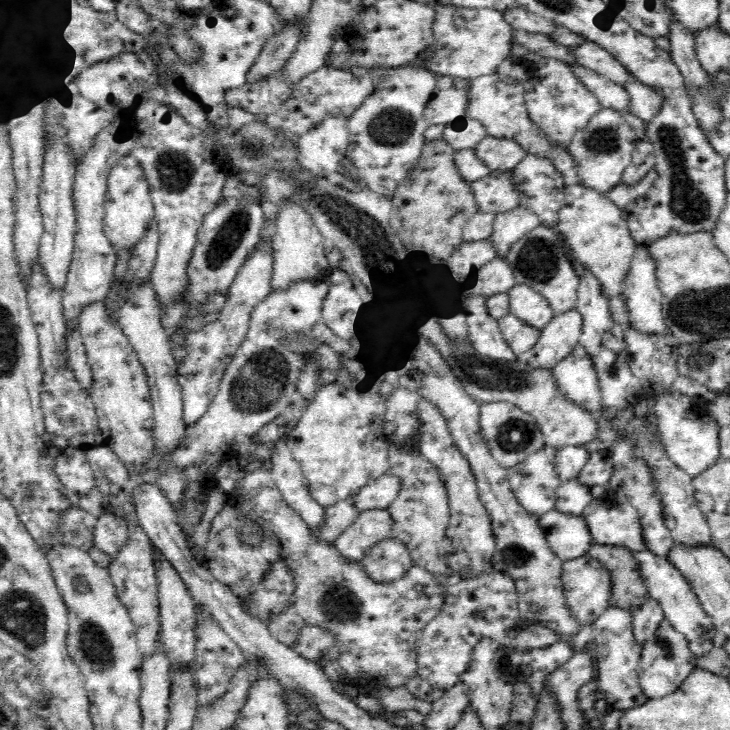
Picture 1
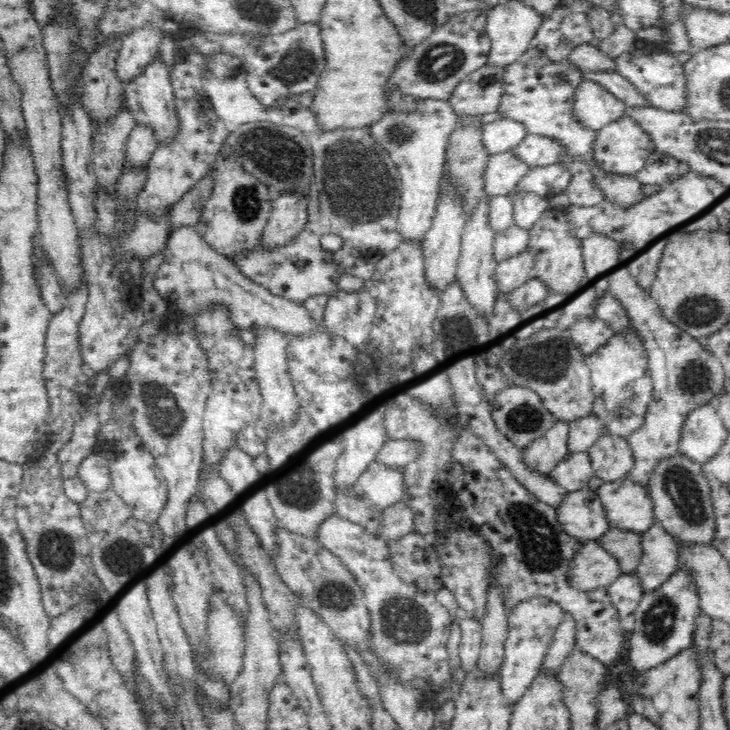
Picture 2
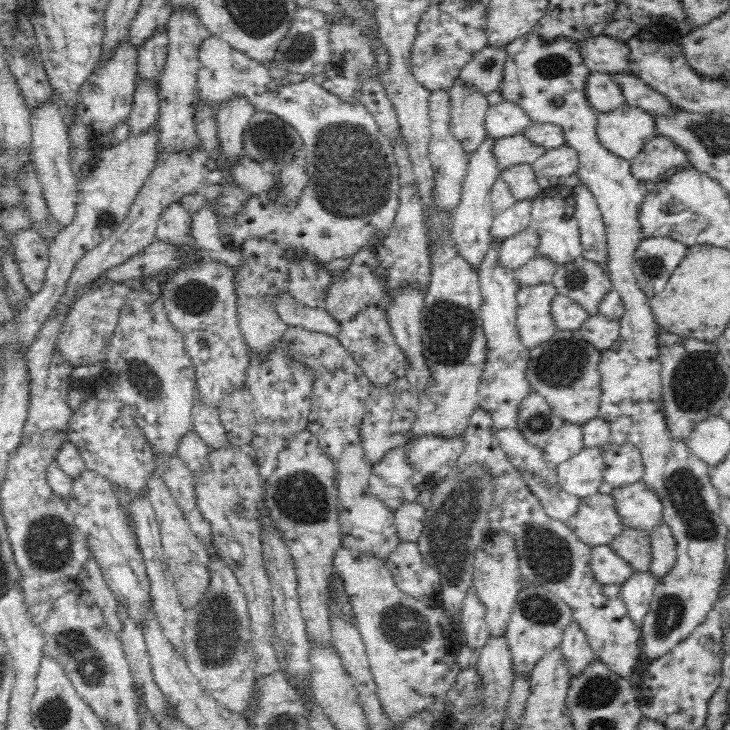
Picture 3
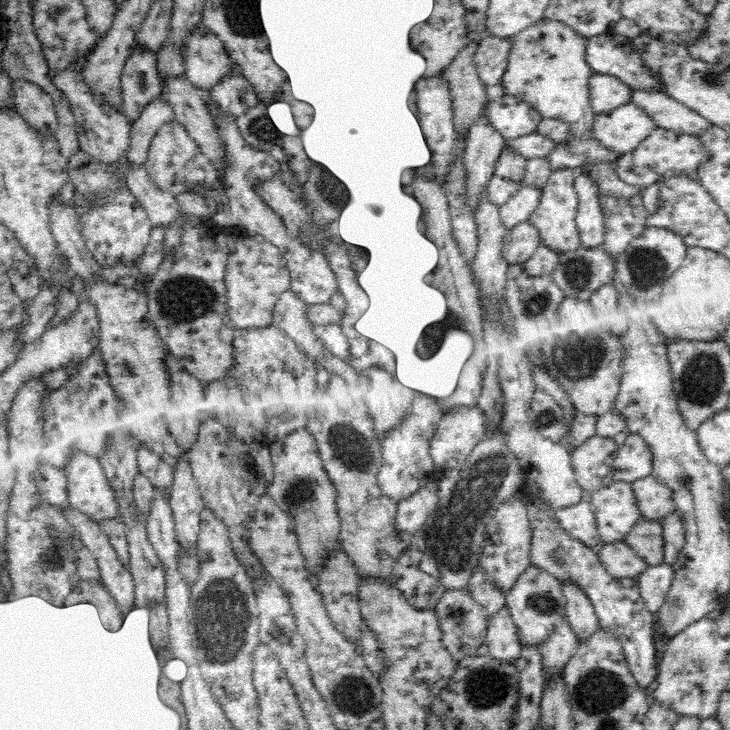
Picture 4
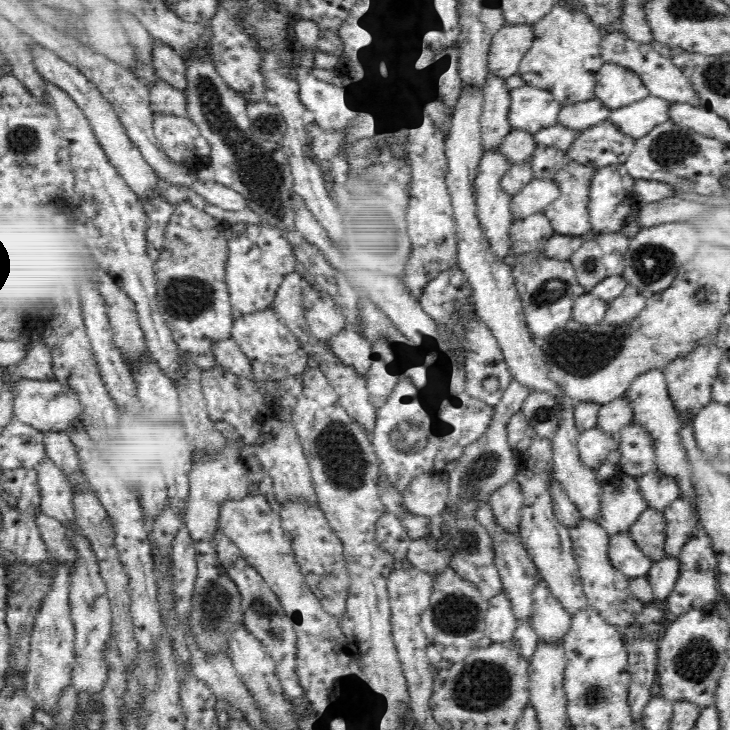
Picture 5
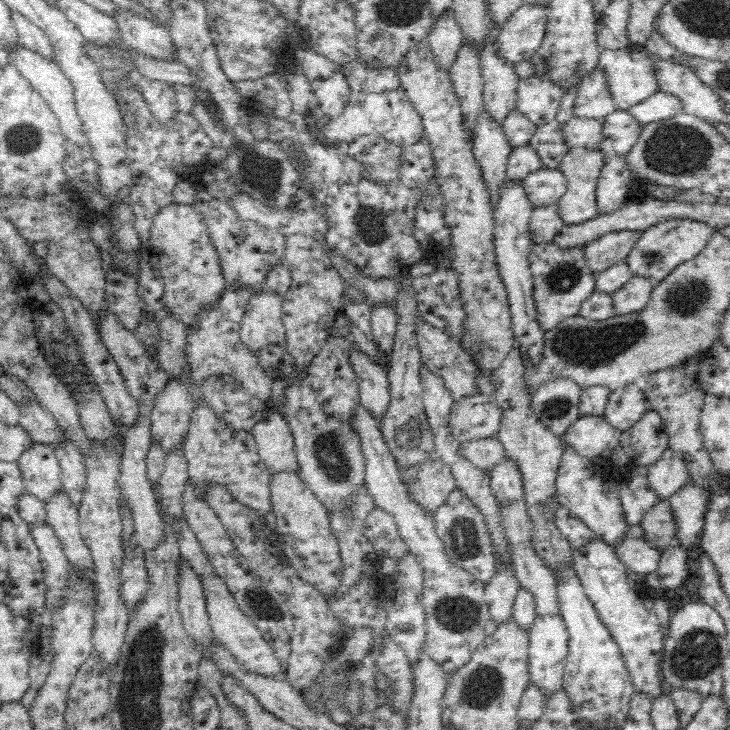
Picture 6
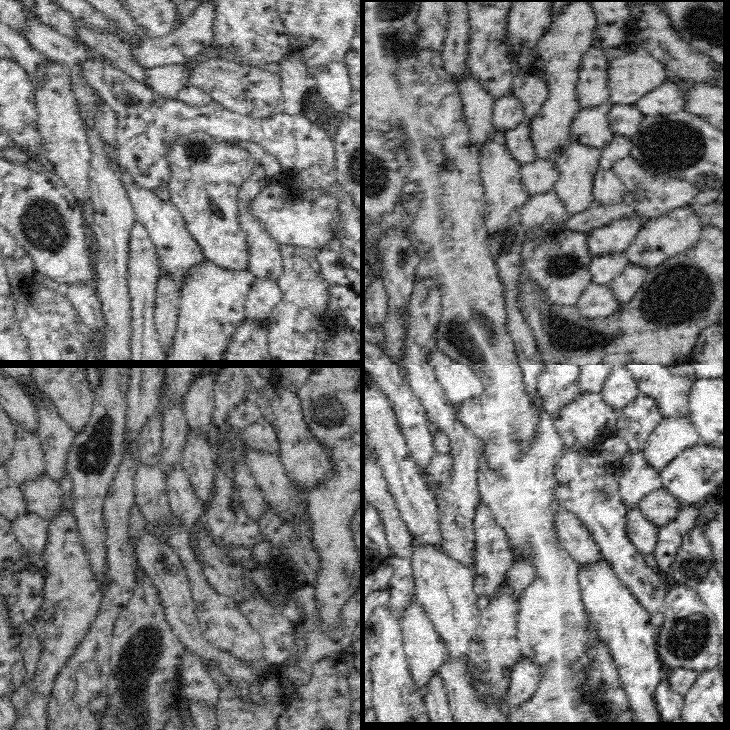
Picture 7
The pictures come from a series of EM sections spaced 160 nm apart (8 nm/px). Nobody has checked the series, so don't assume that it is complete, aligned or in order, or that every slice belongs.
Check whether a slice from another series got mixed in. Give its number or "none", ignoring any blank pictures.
none

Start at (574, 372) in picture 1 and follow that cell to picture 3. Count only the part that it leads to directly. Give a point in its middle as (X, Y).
(600, 331)

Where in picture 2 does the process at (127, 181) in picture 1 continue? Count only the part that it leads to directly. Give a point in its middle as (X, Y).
(143, 141)

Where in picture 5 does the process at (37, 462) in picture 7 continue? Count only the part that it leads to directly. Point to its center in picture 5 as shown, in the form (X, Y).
(57, 495)

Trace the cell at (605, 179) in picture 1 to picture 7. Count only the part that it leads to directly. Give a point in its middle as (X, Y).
(670, 98)

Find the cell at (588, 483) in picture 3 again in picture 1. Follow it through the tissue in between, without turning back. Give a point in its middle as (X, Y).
(572, 497)

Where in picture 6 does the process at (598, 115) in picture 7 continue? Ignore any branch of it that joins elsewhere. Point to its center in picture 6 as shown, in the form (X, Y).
(581, 133)

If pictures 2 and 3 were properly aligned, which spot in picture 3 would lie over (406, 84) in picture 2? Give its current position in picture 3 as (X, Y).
(400, 76)

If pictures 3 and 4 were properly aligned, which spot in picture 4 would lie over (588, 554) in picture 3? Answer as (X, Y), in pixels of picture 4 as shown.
(594, 553)

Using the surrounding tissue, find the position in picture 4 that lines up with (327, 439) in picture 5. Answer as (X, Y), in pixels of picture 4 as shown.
(333, 437)

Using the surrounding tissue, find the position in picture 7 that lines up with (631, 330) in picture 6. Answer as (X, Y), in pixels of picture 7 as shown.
(622, 327)

